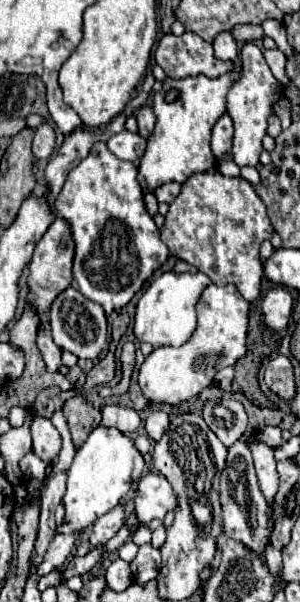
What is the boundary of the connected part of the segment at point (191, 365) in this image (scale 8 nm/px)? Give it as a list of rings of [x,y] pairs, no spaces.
[[[209,285],[197,301],[197,329],[181,347],[157,347],[139,369],[139,387],[151,405],[181,405],[197,397],[215,379],[215,373],[227,365],[235,365],[245,355],[249,303],[237,287]]]

